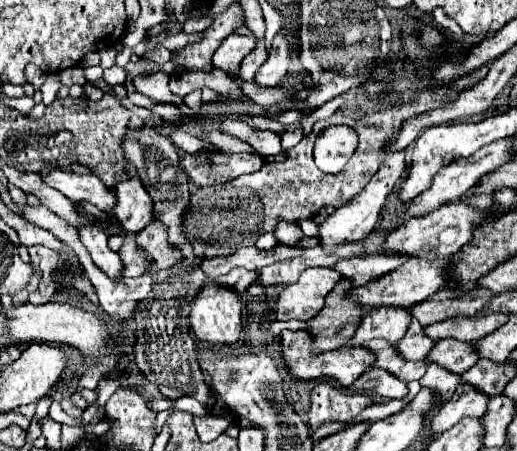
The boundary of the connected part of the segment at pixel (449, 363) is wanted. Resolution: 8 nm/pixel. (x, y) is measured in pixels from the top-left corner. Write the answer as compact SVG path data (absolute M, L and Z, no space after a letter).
M444 339L434 345L426 363L436 363L454 375L462 375L478 361L474 359L474 351L470 351L470 347L474 347L474 343L454 343L454 339Z

